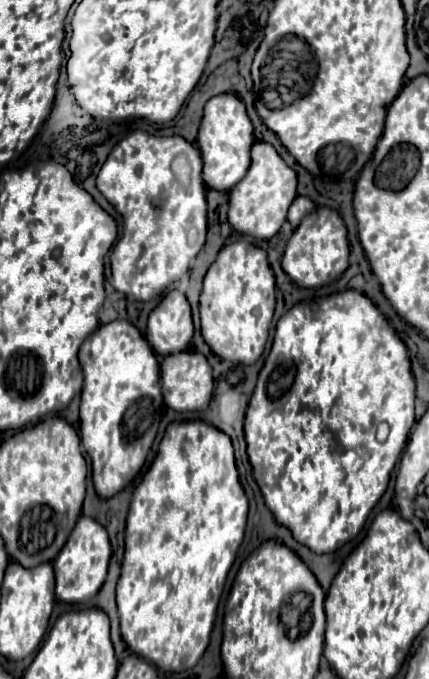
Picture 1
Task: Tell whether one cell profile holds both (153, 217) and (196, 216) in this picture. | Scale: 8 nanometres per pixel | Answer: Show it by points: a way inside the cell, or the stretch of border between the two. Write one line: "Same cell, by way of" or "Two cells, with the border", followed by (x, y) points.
Same cell, by way of (176, 221), (196, 203)

